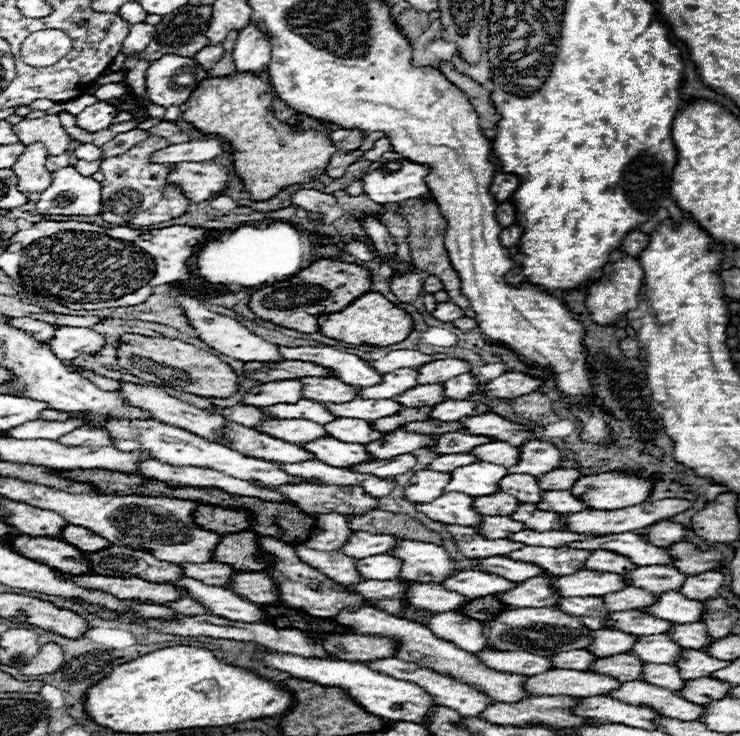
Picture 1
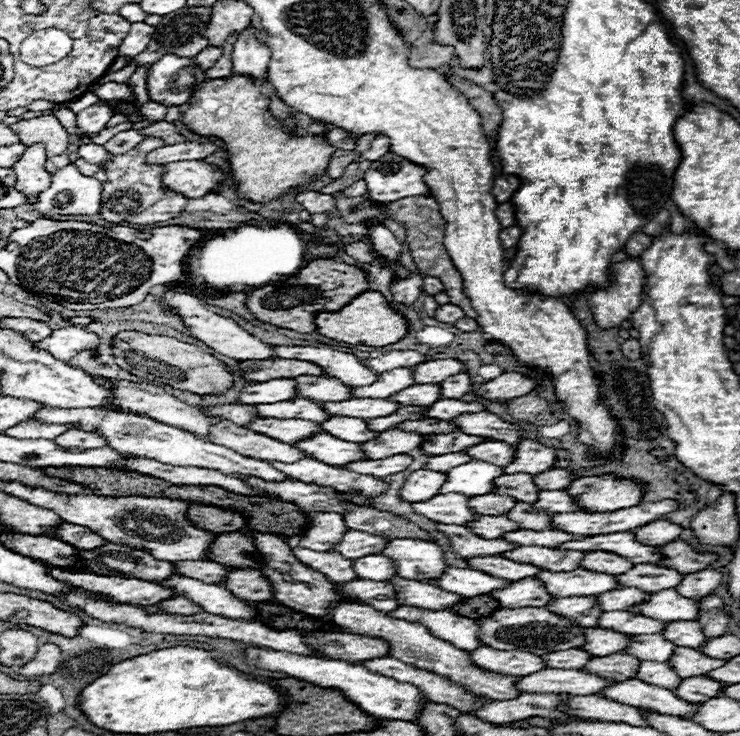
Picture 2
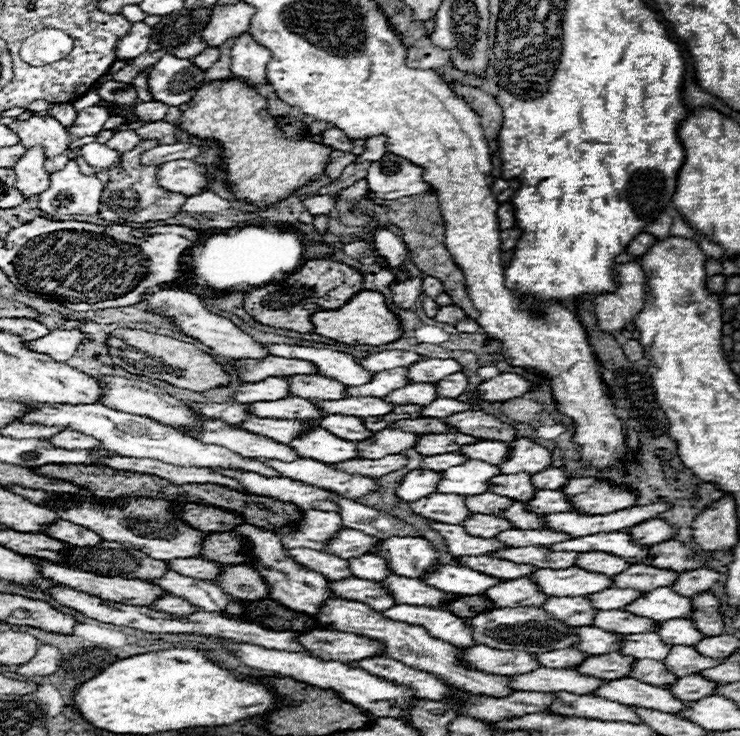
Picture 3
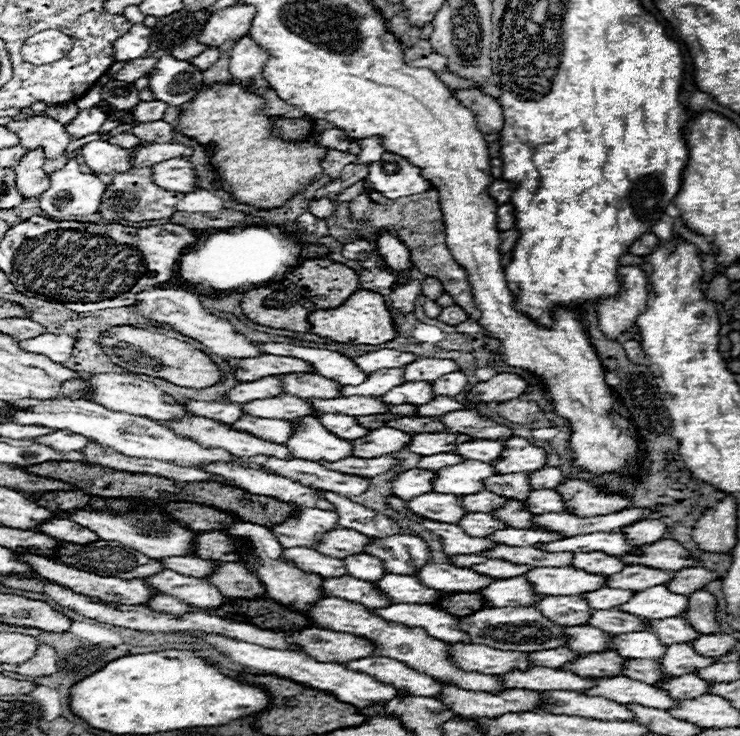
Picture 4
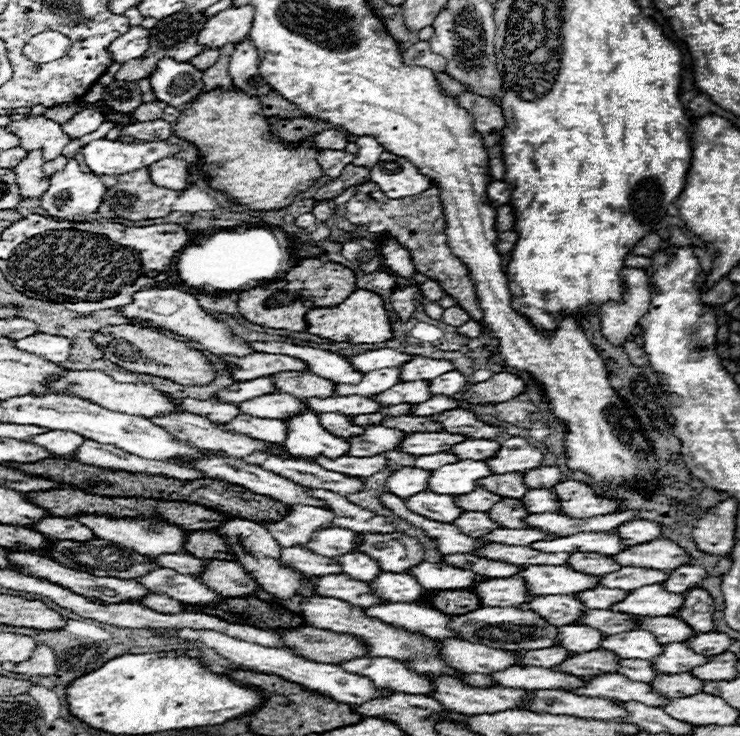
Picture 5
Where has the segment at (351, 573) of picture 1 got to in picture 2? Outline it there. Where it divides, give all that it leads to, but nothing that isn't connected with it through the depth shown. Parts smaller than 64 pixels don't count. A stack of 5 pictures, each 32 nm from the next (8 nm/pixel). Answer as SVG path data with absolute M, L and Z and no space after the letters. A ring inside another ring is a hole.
M298 546L298 548L294 548L294 554L302 564L328 576L332 582L358 580L358 574L352 568L352 560L344 558L338 552L316 552L316 550L308 550L308 548Z

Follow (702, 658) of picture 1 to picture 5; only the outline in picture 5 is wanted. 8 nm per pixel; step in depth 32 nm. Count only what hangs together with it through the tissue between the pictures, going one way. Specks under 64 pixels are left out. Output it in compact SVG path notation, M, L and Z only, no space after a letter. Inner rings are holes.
M672 642L664 646L664 654L660 658L654 658L654 668L664 674L682 674L692 672L694 666L702 666L708 662L710 658L696 654L688 644Z

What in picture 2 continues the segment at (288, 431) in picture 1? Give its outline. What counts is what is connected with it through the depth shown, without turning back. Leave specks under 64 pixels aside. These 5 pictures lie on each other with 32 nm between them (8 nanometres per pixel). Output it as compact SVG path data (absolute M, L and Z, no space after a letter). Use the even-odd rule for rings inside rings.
M260 418L252 422L248 428L256 432L264 432L270 438L280 438L280 442L300 442L306 440L318 432L322 432L322 426L310 420L278 420L278 418Z

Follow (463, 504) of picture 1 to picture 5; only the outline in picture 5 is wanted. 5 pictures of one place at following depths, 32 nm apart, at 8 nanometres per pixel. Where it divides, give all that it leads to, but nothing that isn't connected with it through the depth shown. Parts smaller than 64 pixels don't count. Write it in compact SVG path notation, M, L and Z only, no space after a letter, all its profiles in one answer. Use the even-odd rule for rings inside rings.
M424 492L424 494L416 494L412 498L406 500L408 510L424 516L424 518L432 518L436 522L454 522L464 510L460 510L454 502L454 496L448 494L434 494L434 492Z

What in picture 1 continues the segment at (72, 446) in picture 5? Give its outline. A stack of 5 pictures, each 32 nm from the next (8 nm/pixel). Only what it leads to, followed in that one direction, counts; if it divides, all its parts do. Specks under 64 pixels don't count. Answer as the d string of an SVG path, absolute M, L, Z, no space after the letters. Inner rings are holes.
M102 426L72 430L72 434L64 434L64 438L58 438L58 442L64 442L64 446L114 446L114 440Z

